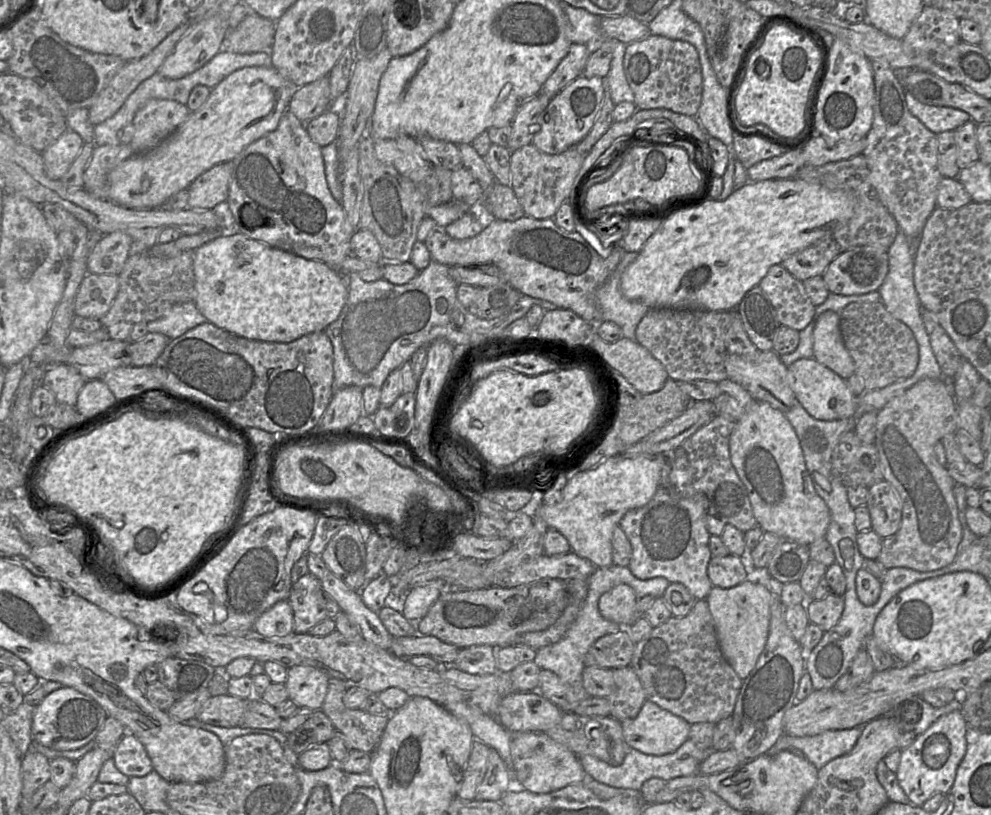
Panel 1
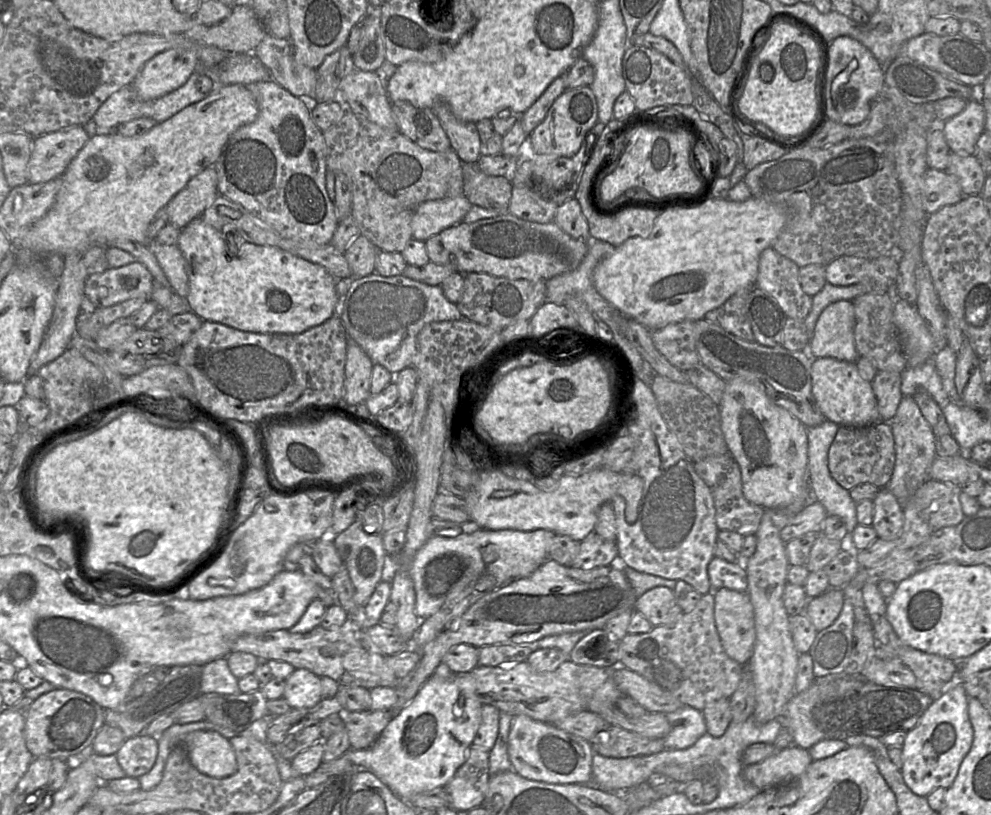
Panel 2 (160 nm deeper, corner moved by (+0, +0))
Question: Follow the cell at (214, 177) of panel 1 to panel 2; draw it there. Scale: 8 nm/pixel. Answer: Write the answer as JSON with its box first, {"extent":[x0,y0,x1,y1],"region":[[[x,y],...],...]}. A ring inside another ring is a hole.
{"extent":[166,167,219,229],"region":[[[208,167],[192,179],[166,205],[169,223],[183,229],[200,217],[219,195],[217,173]]]}

